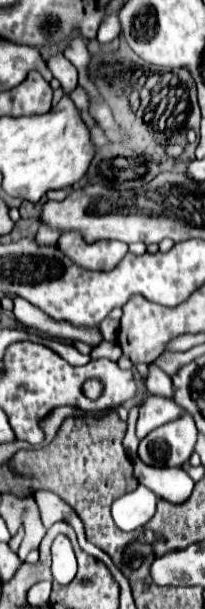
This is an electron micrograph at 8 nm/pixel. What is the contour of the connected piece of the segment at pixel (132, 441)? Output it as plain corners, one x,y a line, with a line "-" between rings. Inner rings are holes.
133,407
129,411
129,419
127,419
127,435
123,439
123,447
125,447
125,453
129,455
129,459
135,459
137,457
137,445
139,445
139,439
135,435
135,423
137,423
137,407

